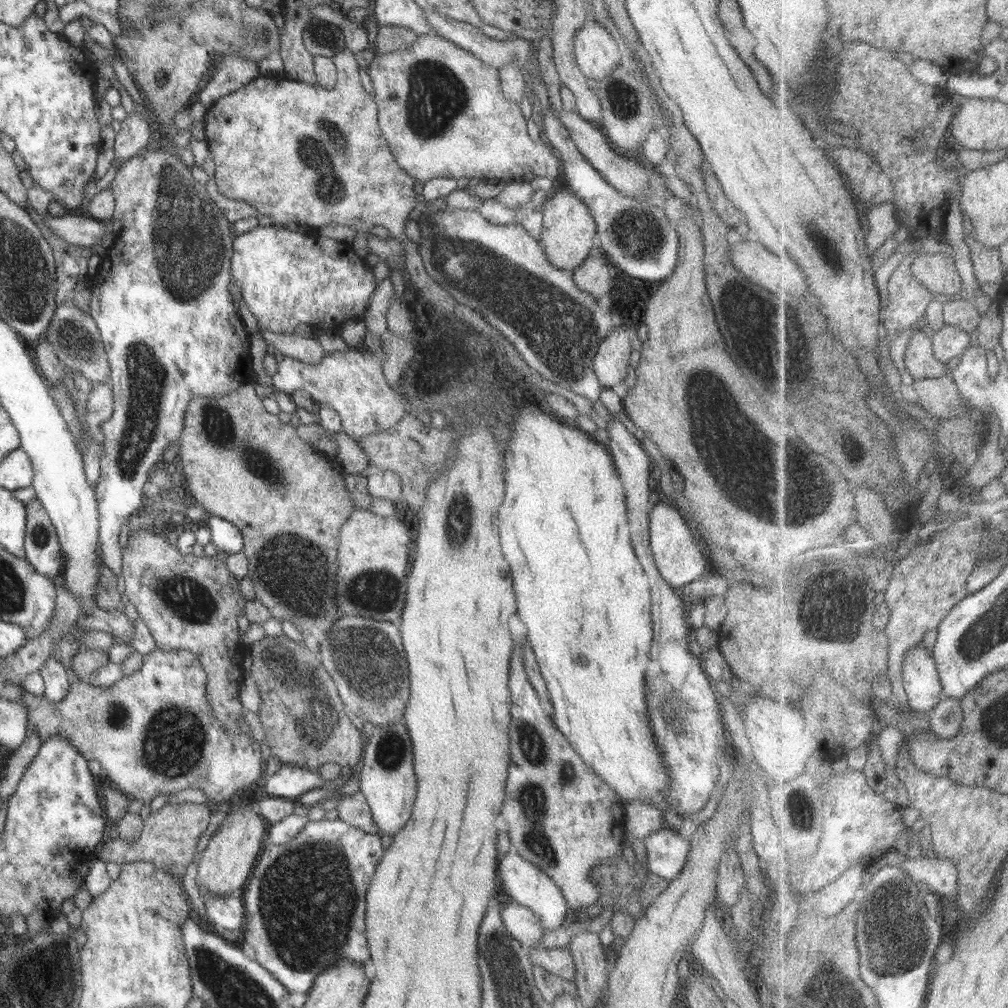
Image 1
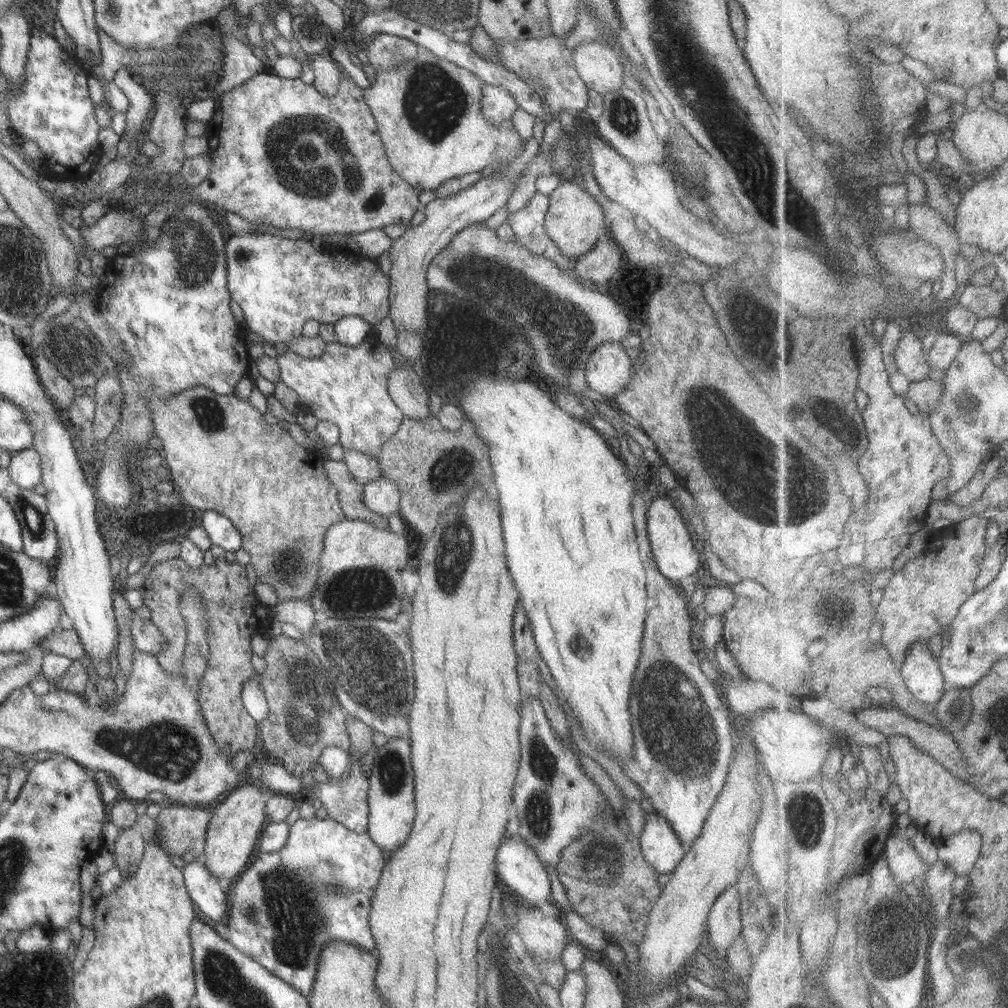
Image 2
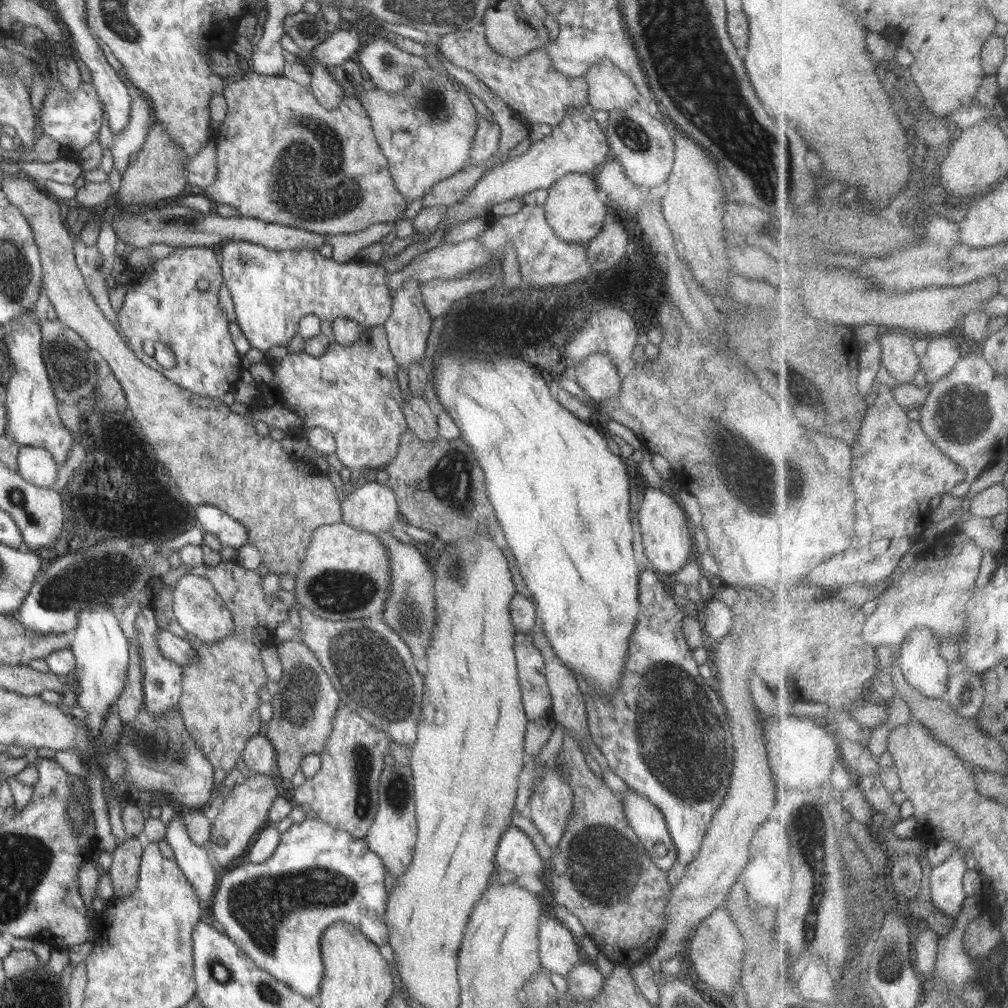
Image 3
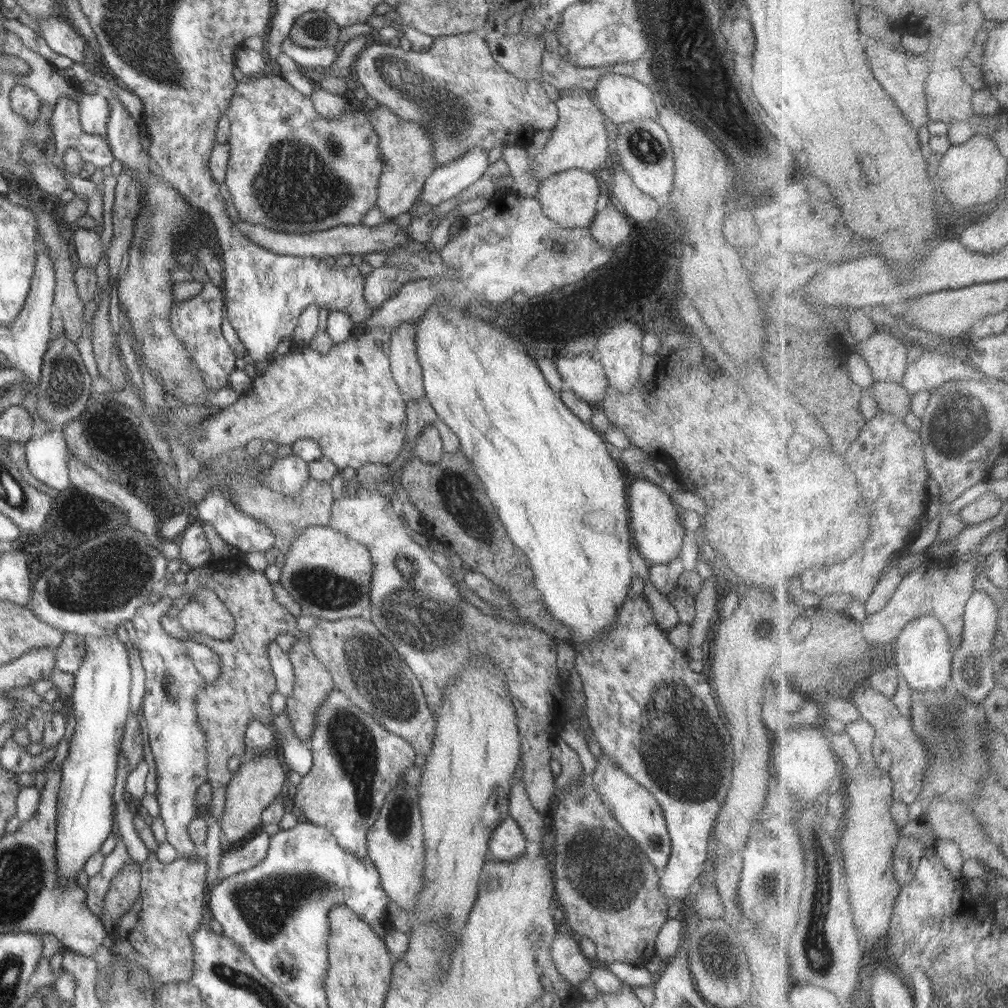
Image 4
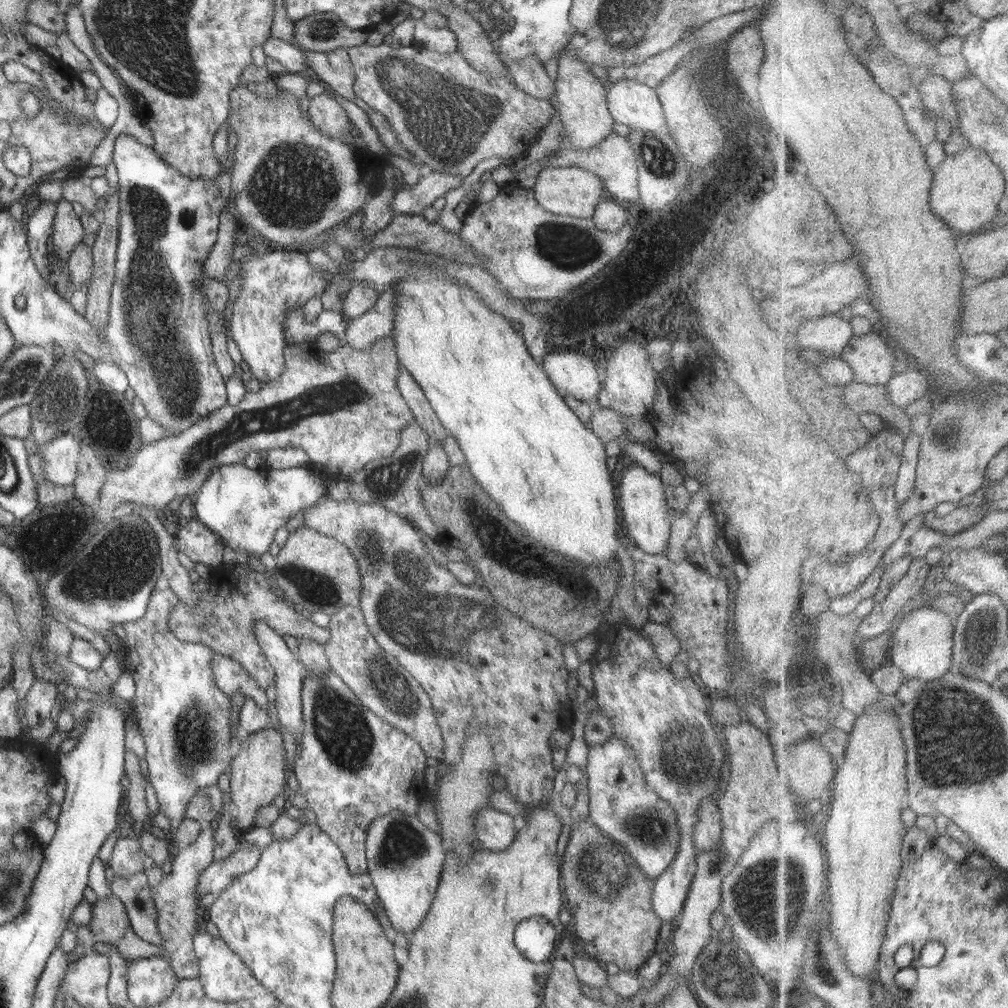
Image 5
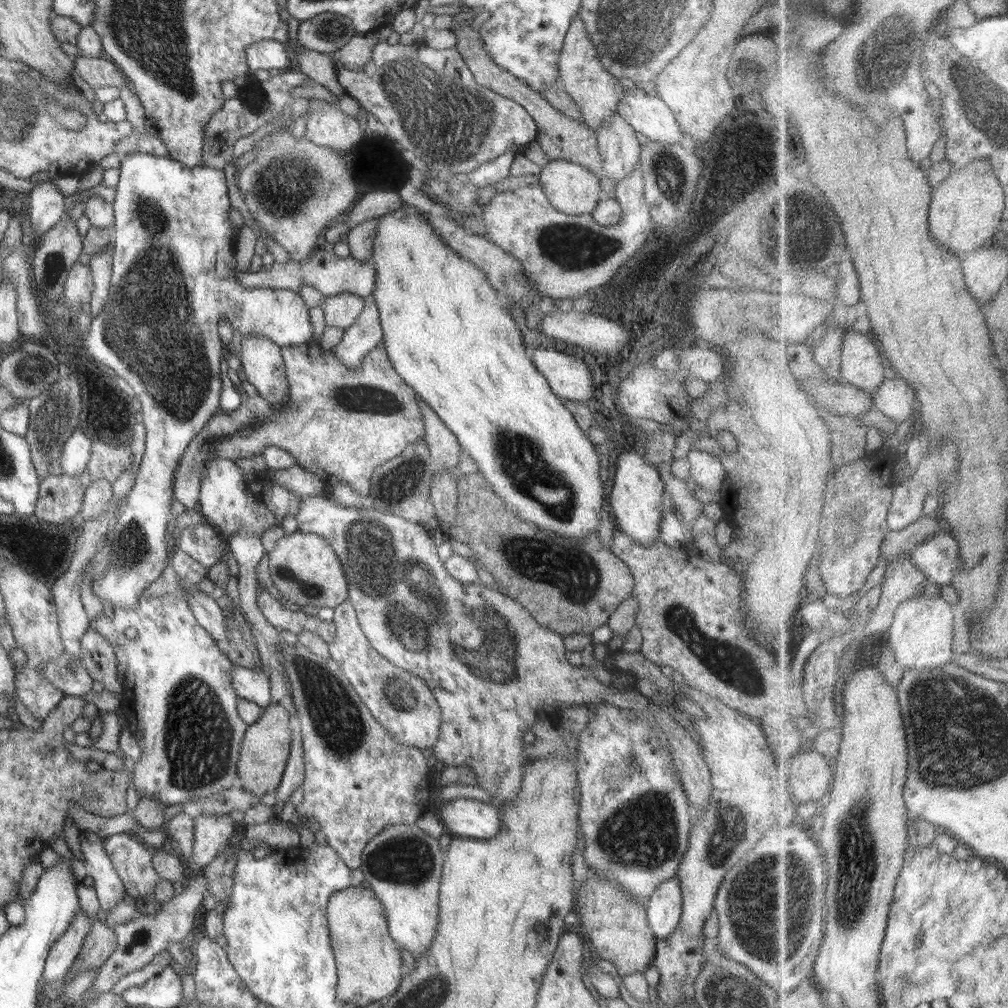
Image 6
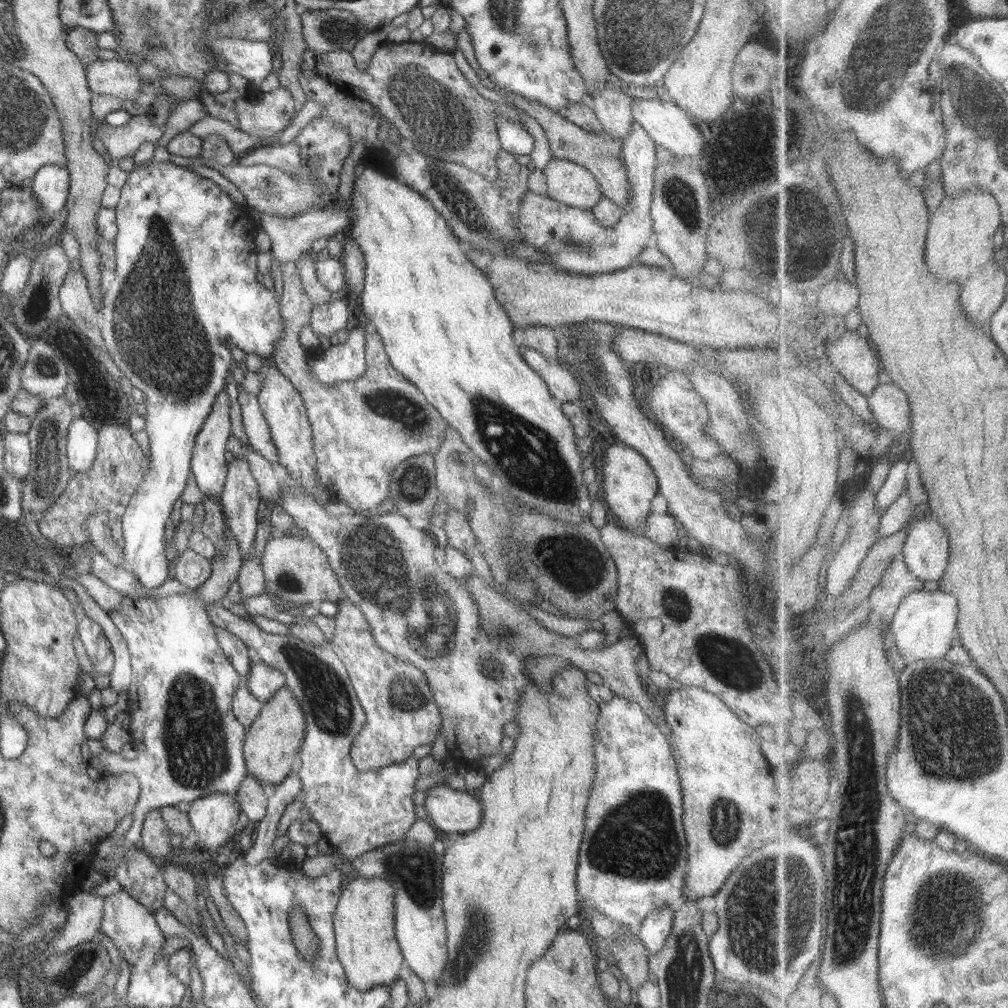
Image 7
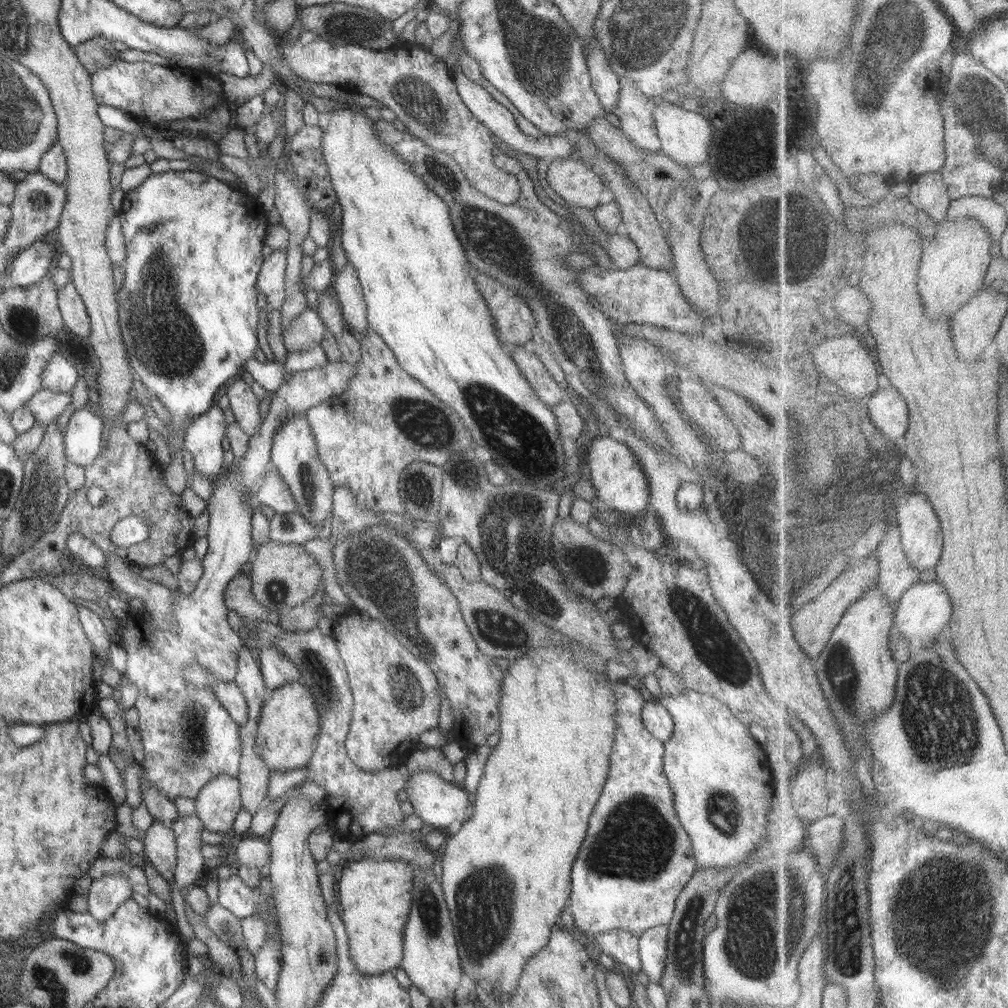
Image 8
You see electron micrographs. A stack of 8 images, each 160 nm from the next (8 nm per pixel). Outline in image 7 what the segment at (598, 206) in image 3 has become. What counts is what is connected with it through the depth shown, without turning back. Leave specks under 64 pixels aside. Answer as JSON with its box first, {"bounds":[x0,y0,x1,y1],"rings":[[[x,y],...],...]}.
{"bounds":[543,158,602,210],"rings":[[[553,158],[543,170],[550,198],[568,206],[590,210],[602,197],[596,177],[578,163]]]}

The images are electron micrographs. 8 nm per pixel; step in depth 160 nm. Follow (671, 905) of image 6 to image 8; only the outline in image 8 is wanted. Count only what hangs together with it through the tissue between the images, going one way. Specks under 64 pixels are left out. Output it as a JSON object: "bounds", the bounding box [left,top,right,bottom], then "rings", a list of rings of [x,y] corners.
{"bounds":[639,924,667,985],"rings":[[[666,924],[655,926],[639,937],[639,957],[641,958],[641,971],[646,974],[649,983],[660,985],[667,959]]]}

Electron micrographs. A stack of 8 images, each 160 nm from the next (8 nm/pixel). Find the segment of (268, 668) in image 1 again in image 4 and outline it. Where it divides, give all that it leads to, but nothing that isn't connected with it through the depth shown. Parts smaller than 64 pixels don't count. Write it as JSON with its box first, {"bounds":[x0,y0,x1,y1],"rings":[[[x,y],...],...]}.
{"bounds":[284,639,335,742],"rings":[[[304,639],[297,640],[287,653],[294,667],[295,685],[293,693],[286,697],[287,705],[284,713],[288,715],[295,734],[308,742],[314,728],[316,711],[320,703],[326,698],[326,695],[335,687],[335,682],[331,677],[330,671],[320,662],[320,659]]]}

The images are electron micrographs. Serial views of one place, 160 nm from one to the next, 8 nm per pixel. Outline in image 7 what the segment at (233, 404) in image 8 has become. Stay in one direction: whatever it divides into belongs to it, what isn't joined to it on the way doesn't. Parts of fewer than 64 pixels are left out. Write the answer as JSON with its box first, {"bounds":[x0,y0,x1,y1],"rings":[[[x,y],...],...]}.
{"bounds":[231,363,277,465],"rings":[[[235,363],[231,367],[231,379],[236,380],[238,398],[241,406],[242,424],[248,436],[248,443],[260,456],[265,456],[270,462],[276,465],[277,450],[271,437],[270,427],[264,418],[259,400],[253,393],[242,389],[241,382],[246,372]]]}

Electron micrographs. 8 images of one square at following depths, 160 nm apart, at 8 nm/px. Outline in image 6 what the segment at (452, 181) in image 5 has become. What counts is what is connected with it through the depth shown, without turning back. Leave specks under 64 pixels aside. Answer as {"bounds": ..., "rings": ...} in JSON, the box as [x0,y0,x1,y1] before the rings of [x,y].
{"bounds":[338,190,413,229],"rings":[[[374,190],[370,194],[364,194],[338,221],[351,229],[362,224],[365,220],[377,218],[380,215],[398,210],[400,207],[406,207],[409,211],[413,208],[390,190]]]}

